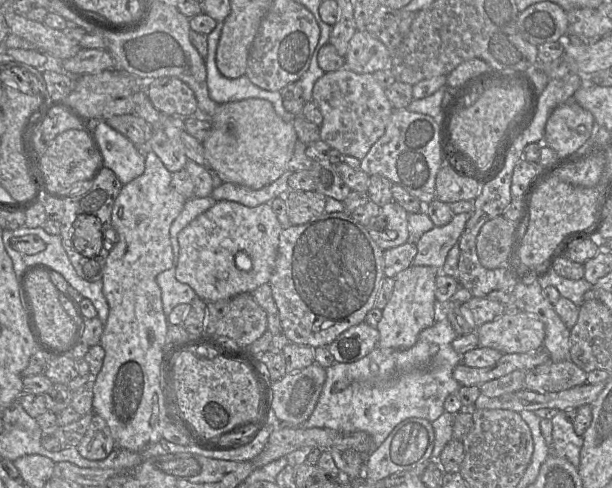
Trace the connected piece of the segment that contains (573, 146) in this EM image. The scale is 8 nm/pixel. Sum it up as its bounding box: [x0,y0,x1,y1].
[542,97,594,163]

